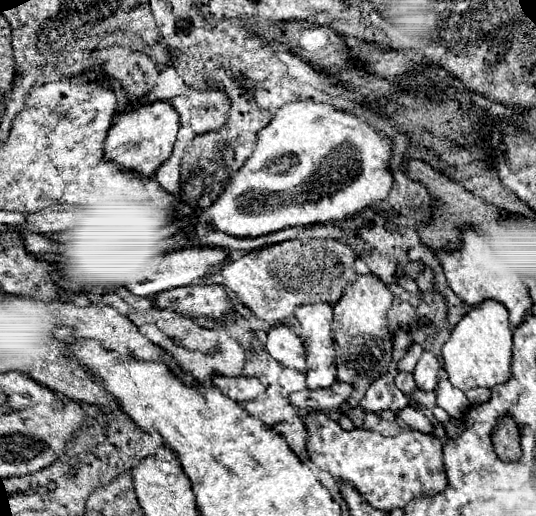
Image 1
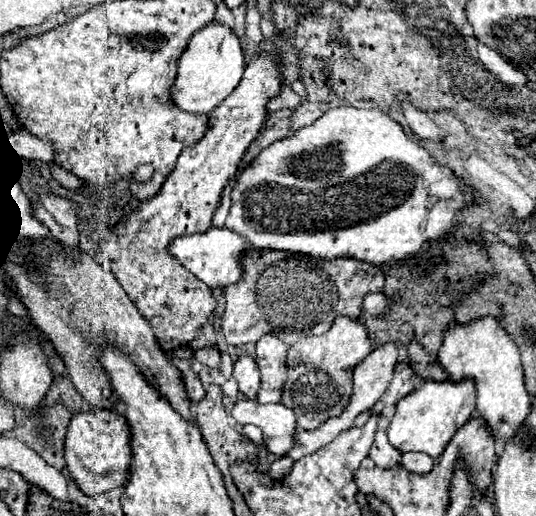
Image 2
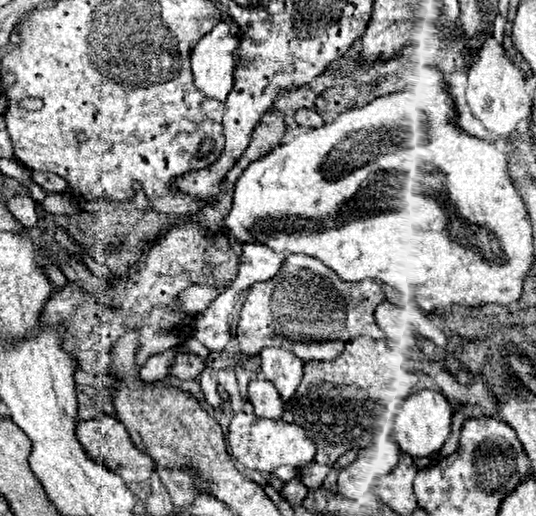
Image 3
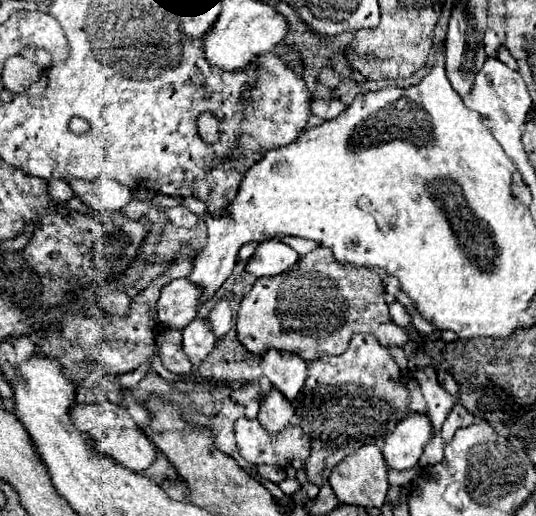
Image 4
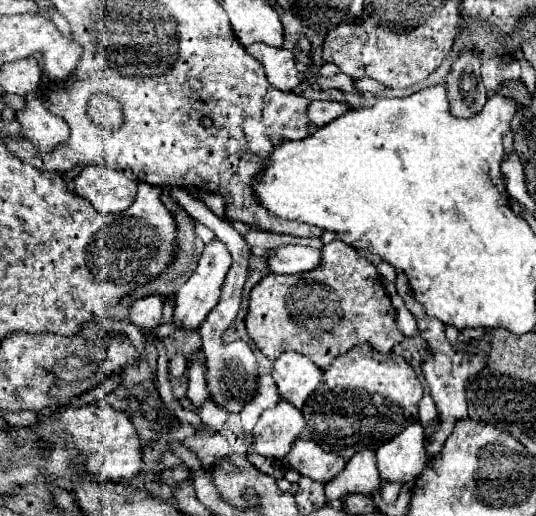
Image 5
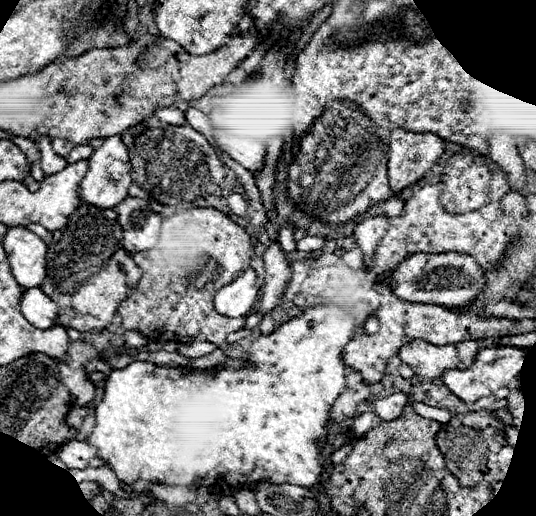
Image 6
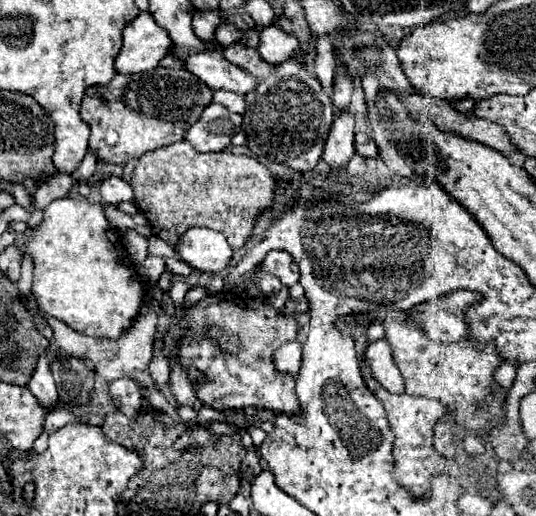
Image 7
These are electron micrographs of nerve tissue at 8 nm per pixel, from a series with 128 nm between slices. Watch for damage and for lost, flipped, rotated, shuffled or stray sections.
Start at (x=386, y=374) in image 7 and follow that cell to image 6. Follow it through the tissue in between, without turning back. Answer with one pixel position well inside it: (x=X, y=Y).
(x=392, y=207)

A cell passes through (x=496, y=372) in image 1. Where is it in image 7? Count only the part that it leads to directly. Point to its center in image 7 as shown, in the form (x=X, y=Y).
(x=144, y=43)

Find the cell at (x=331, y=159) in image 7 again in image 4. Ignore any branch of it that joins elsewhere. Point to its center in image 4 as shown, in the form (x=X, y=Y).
(x=411, y=176)

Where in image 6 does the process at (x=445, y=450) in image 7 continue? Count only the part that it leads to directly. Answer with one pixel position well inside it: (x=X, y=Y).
(x=512, y=203)

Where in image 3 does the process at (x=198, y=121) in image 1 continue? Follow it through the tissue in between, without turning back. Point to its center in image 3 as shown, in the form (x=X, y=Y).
(x=309, y=119)

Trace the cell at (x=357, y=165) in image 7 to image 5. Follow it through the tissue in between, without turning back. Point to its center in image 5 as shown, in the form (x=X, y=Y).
(x=146, y=312)

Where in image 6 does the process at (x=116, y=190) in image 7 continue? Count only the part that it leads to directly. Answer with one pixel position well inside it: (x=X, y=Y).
(x=134, y=341)

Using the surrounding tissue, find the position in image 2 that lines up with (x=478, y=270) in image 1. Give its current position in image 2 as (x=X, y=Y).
(x=471, y=326)

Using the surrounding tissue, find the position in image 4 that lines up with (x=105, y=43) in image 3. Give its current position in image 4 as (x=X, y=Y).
(x=109, y=33)

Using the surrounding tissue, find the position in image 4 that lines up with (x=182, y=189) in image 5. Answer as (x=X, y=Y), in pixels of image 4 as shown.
(x=184, y=191)

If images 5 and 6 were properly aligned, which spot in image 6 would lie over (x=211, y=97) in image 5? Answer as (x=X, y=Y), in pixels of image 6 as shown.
(x=435, y=292)

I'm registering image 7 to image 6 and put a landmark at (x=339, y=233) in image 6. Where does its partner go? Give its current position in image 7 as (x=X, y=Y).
(x=328, y=303)

